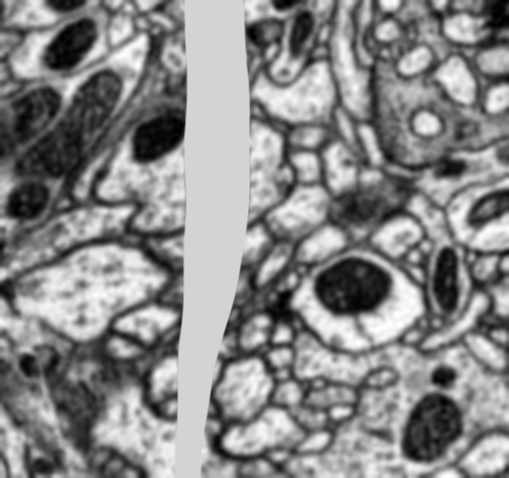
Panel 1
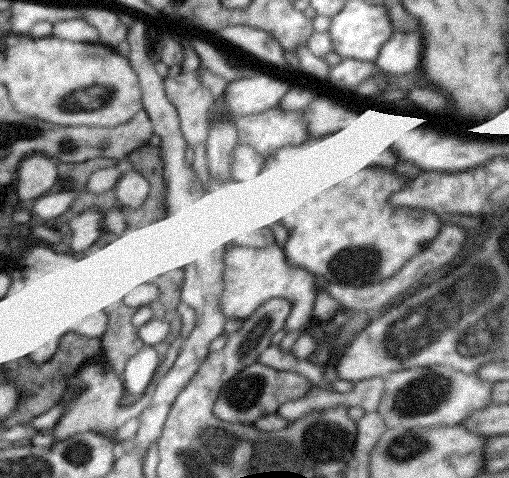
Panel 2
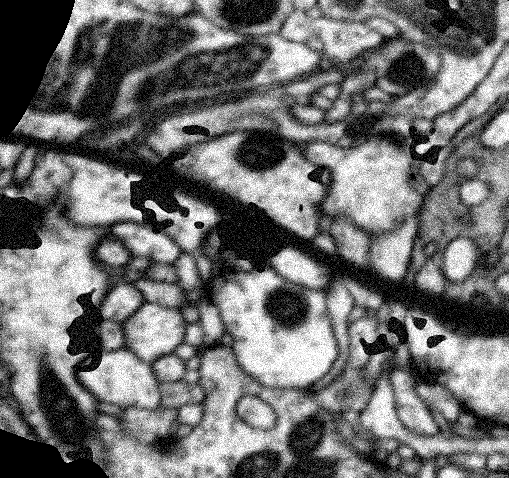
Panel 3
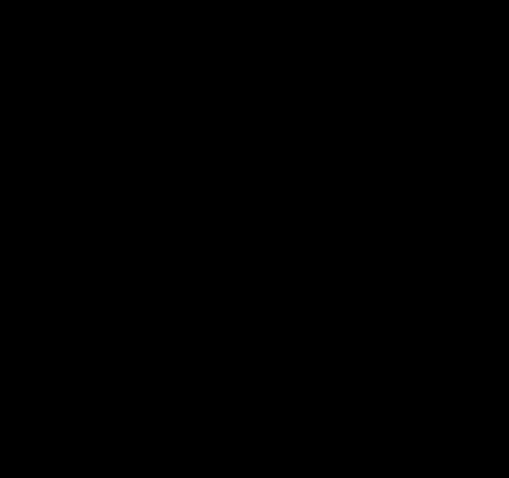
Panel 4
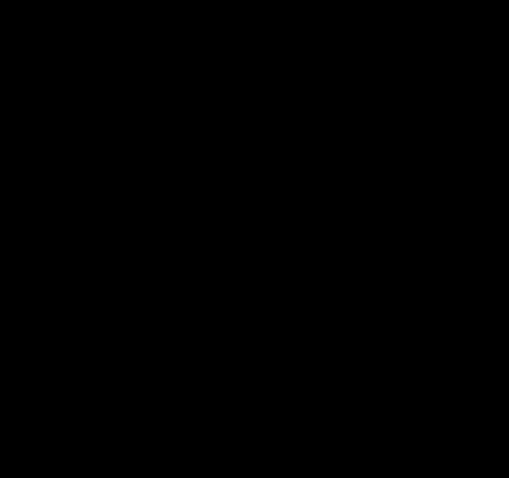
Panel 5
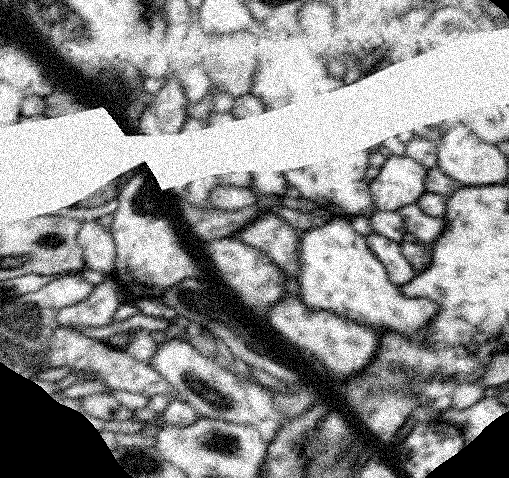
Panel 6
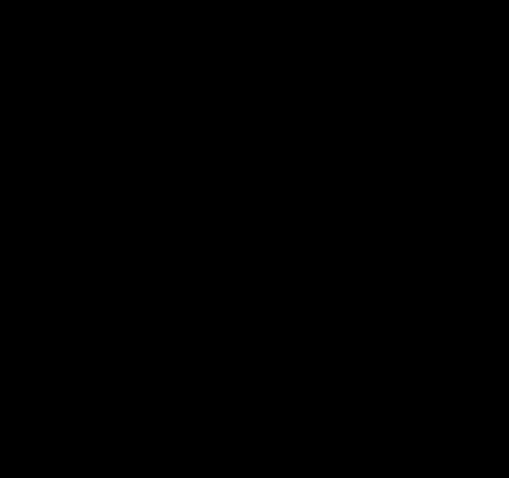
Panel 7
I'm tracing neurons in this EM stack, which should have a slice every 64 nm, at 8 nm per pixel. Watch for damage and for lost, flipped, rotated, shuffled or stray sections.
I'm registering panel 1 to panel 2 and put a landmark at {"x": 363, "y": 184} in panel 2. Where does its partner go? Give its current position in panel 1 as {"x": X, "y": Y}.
{"x": 175, "y": 212}

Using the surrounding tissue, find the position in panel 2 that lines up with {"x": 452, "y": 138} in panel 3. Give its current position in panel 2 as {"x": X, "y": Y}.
{"x": 176, "y": 349}

